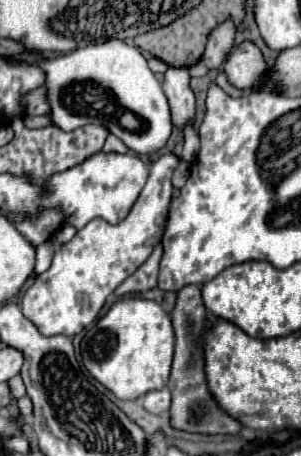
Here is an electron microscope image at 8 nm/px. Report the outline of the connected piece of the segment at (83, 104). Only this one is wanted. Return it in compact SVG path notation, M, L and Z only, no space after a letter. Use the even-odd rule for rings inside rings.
M109 39L99 45L75 49L39 65L47 73L51 117L59 129L73 131L89 123L101 123L137 155L157 153L171 137L173 125L167 97L137 47L119 39ZM123 111L131 111L141 121L139 131L121 127L119 117Z

